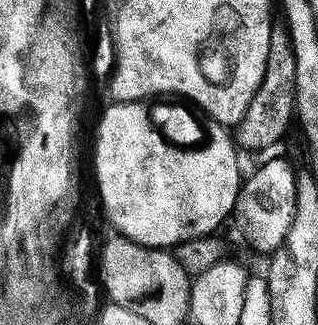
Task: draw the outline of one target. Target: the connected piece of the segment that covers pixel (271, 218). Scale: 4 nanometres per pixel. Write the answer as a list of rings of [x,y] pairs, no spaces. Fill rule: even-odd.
[[[282,158],[266,162],[254,175],[245,179],[238,194],[238,203],[234,205],[232,223],[244,241],[250,242],[254,250],[275,252],[288,240],[289,229],[297,212],[296,171]]]

